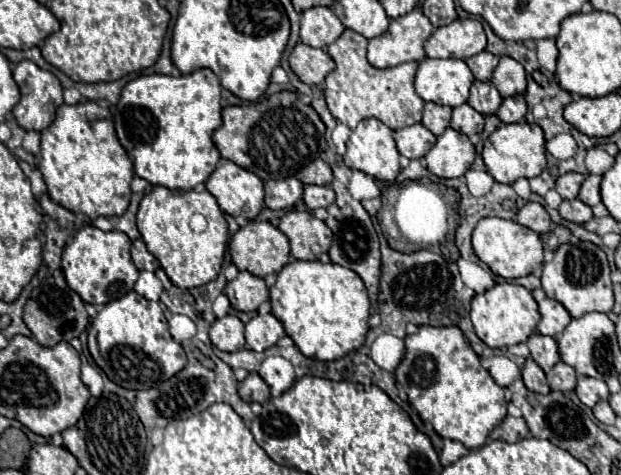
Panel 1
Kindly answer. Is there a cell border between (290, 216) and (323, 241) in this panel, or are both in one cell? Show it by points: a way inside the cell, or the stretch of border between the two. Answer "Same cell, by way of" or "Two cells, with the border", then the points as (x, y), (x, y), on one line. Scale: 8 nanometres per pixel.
Same cell, by way of (320, 235)

